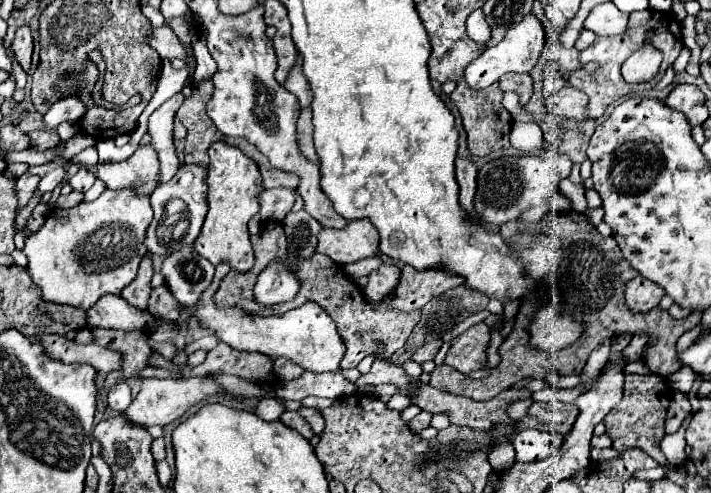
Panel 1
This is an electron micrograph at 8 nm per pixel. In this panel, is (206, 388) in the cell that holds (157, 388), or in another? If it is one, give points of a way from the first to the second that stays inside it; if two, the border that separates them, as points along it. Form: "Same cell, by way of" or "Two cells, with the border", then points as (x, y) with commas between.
Same cell, by way of (181, 387)

